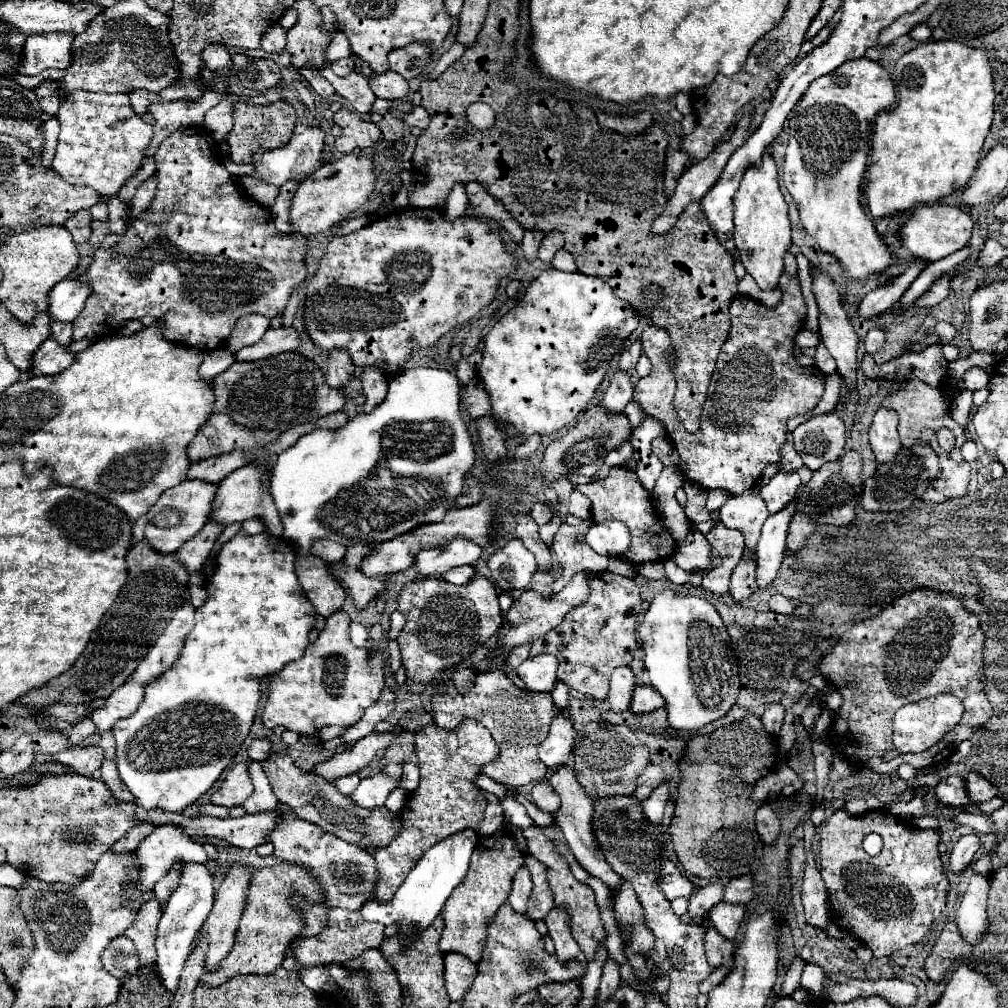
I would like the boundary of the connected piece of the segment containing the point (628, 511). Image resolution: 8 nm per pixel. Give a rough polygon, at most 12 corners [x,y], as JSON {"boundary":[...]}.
{"boundary":[[628,467],[576,485],[592,521],[622,521],[630,549],[620,559],[666,561],[676,541],[650,493]]}

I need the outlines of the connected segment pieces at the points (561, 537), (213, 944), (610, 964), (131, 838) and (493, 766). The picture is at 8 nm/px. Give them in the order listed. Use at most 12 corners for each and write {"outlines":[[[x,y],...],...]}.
{"outlines":[[[592,521],[580,527],[560,525],[552,543],[554,559],[564,573],[552,593],[566,587],[576,569],[608,569],[582,537]],[[238,863],[214,893],[196,943],[208,943],[204,973],[234,947],[252,871]],[[608,957],[600,979],[598,1001],[620,985],[620,965]],[[138,825],[114,843],[116,855],[134,851],[150,835],[150,825]],[[500,669],[458,693],[452,671],[434,689],[434,723],[480,721],[500,747],[482,773],[512,787],[548,769],[538,745],[556,707]]]}

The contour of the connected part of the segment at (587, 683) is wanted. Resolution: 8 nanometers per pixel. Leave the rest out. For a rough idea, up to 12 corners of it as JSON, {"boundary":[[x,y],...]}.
{"boundary":[[588,575],[590,597],[542,639],[558,681],[592,699],[638,651],[630,577]]}

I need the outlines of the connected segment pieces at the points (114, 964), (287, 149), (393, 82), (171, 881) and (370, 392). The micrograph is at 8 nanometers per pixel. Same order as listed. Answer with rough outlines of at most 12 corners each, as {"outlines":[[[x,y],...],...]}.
{"outlines":[[[114,937],[102,953],[106,971],[120,981],[140,967],[134,943]],[[296,123],[280,149],[252,157],[252,179],[282,187],[324,161],[324,131]],[[396,71],[370,75],[370,89],[380,99],[402,99],[408,81]],[[170,869],[156,883],[154,895],[166,905],[178,885],[178,871]],[[380,369],[362,375],[364,403],[372,411],[386,397],[388,381]]]}

